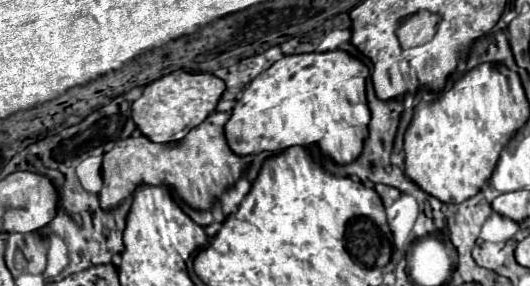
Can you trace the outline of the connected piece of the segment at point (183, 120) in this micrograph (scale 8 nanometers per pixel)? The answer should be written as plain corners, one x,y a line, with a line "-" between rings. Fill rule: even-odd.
182,69
172,71
146,85
140,99
132,103
132,119
136,127
154,143
180,141
216,109
222,93
224,81
212,73
188,73

